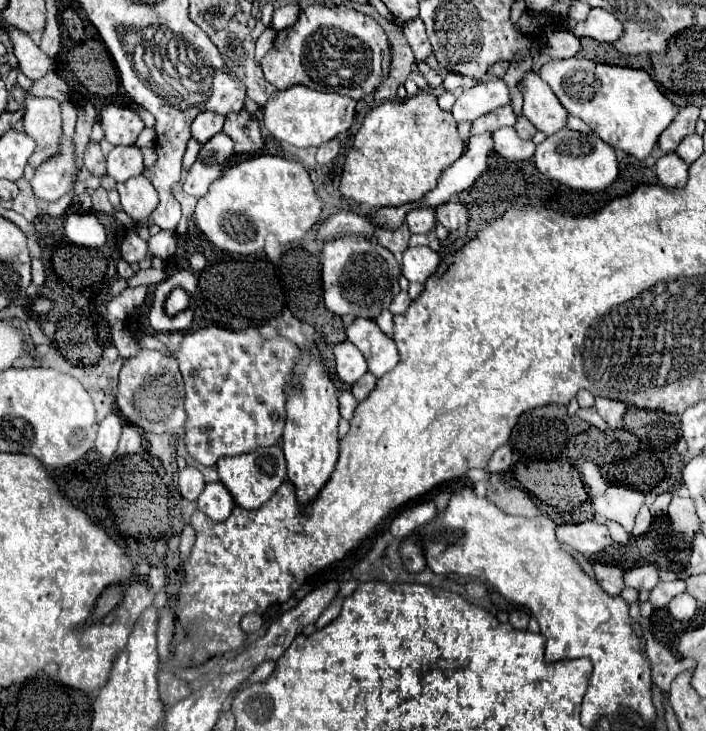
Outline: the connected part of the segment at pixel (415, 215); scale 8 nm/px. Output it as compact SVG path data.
M411 211L407 215L407 227L411 233L427 233L435 225L435 211Z

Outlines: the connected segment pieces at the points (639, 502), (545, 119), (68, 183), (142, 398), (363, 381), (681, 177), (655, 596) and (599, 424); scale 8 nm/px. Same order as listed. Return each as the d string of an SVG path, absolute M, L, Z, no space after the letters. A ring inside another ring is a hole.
M609 483L607 491L603 495L593 497L595 511L609 521L617 521L629 533L631 533L633 521L643 505L645 505L643 491L633 489L633 487L613 485L613 483Z
M535 71L523 77L525 103L523 115L545 135L553 135L567 127L567 109L559 103L555 93L537 77Z
M70 101L61 103L63 121L63 139L61 139L61 151L55 155L55 159L49 159L43 163L35 177L31 179L33 197L41 201L57 201L65 193L73 189L73 177L75 177L75 147L73 147L73 131L77 121L77 107Z
M139 351L135 357L123 363L117 385L117 407L125 421L155 433L165 433L183 427L183 379L177 367L177 359L171 351ZM165 415L165 423L163 423Z
M365 373L355 385L351 385L351 393L355 395L357 401L363 401L373 391L375 383L377 383L377 377L371 375L371 373Z
M667 153L657 161L657 177L665 187L683 187L689 179L689 165L677 155Z
M675 581L675 583L659 583L657 587L653 587L649 591L649 601L655 609L665 609L669 605L669 601L677 595L685 591L683 581Z
M591 407L591 409L579 409L577 417L583 419L583 421L587 421L587 423L591 423L591 425L595 425L597 429L607 429L607 423L599 417L599 413L595 411L595 407Z

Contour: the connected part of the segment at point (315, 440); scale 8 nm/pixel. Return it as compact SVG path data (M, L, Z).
M303 351L303 359L299 359L297 385L289 387L287 395L287 423L281 443L287 461L287 479L295 487L297 501L301 505L309 505L319 495L323 485L329 481L339 457L339 391L327 377L325 369L313 359L313 355Z

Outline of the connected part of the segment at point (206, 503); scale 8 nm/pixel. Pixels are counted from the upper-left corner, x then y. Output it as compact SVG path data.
M207 483L203 493L197 499L197 507L209 519L219 523L219 521L225 521L231 515L235 503L233 503L231 493L225 489L225 485L221 485L221 483Z

